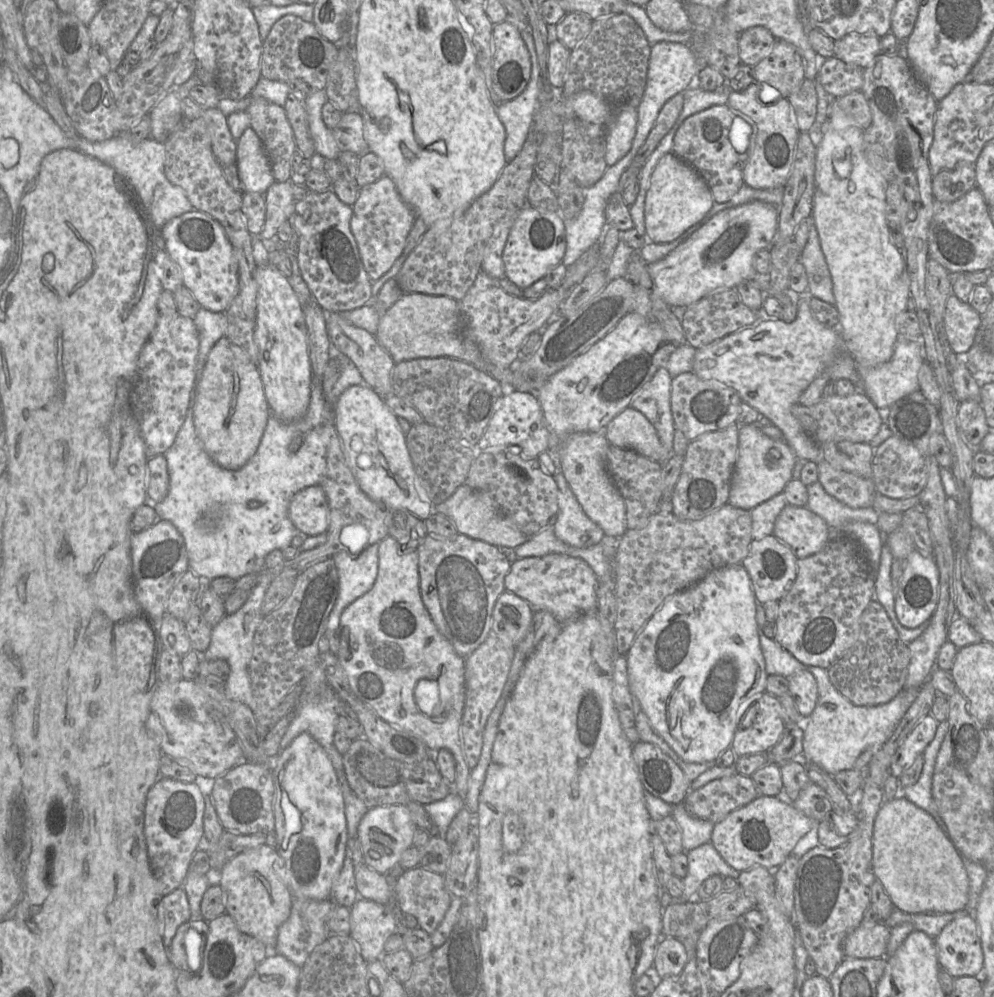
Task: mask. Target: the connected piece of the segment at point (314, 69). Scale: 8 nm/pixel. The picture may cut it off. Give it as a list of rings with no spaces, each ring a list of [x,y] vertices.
[[[288,14],[276,21],[262,44],[261,77],[289,82],[300,79],[311,89],[323,90],[337,57],[337,47],[321,36],[313,22]]]

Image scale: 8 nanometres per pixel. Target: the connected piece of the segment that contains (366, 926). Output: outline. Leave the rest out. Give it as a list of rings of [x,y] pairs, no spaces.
[[[358,897],[350,907],[350,937],[366,962],[381,958],[387,939],[396,932],[395,909],[386,904]]]

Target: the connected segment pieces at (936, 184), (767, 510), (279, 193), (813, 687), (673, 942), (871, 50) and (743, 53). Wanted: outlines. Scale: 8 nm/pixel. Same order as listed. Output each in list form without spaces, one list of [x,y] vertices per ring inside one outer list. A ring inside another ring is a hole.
[[[959,162],[955,167],[940,171],[932,179],[934,198],[954,202],[977,187],[975,164]]]
[[[781,492],[752,508],[750,510],[752,538],[761,539],[771,535],[773,533],[776,517],[787,504],[785,494]]]
[[[275,181],[265,193],[266,215],[265,224],[258,235],[262,240],[277,235],[282,223],[289,221],[294,212],[295,200],[291,190],[292,182]]]
[[[799,670],[788,677],[789,694],[792,696],[797,710],[803,719],[813,712],[817,698],[818,686],[813,674],[807,670]]]
[[[667,937],[655,950],[652,969],[656,979],[679,975],[688,961],[687,950],[677,938]]]
[[[850,34],[834,41],[834,57],[845,63],[867,68],[880,54],[880,37]]]
[[[763,26],[748,28],[739,35],[739,56],[742,64],[754,67],[772,52],[776,38]]]

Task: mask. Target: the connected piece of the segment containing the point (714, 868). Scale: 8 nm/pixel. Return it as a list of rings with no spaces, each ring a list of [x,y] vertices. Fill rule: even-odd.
[[[711,842],[687,851],[687,858],[688,872],[682,879],[684,883],[682,896],[672,898],[666,888],[659,886],[659,899],[663,908],[669,905],[673,899],[677,902],[688,902],[690,899],[695,899],[701,883],[712,875],[729,876],[737,880],[740,874],[725,862]]]

